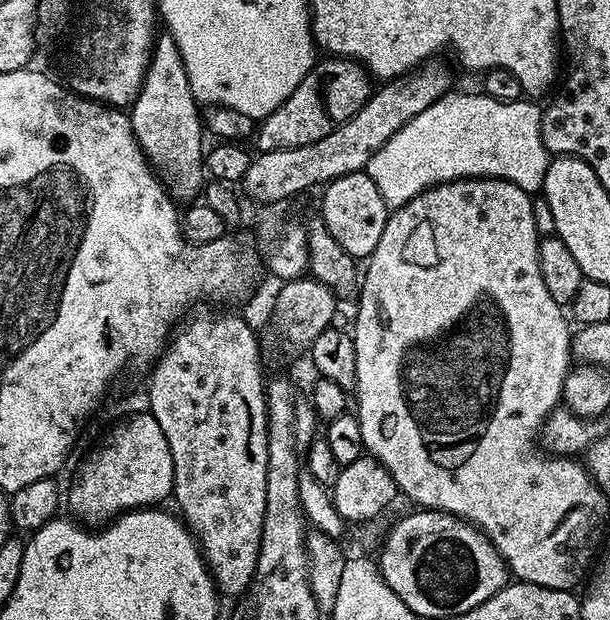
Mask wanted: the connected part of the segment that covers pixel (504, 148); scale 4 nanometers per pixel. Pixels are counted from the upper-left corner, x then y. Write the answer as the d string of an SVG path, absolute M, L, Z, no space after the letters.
M449 90L418 118L410 118L370 158L368 177L378 186L389 210L401 208L427 188L452 180L508 180L529 194L543 189L546 153L540 129L541 105L528 98L495 100L480 90L456 91Z

